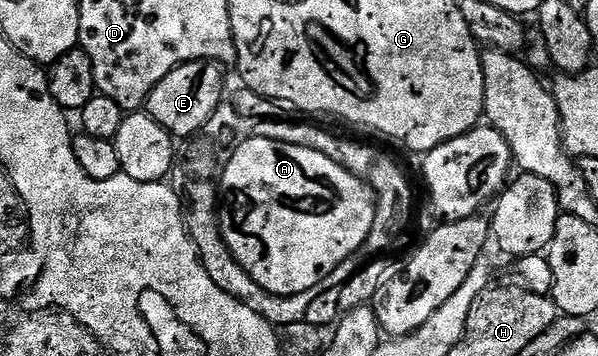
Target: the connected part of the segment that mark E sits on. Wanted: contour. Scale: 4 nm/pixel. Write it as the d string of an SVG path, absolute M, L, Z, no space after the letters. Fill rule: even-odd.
M200 61L198 63L182 63L177 69L157 84L145 100L146 114L166 129L172 137L195 135L213 117L213 113L224 102L223 71L224 68L215 61Z

